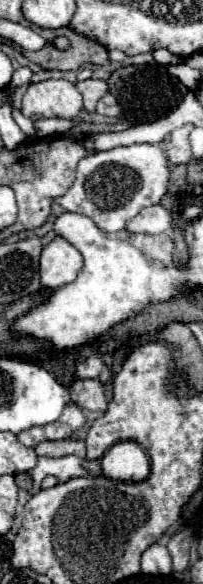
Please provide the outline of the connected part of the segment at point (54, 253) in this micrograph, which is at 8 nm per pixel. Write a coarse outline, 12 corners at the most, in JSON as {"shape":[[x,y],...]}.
{"shape":[[57,236],[41,252],[43,288],[73,282],[81,252]]}

